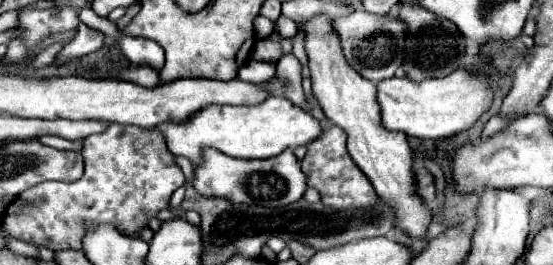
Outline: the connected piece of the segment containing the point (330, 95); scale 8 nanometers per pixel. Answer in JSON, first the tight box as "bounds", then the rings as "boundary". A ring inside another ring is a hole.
{"bounds":[299,16,431,240],"boundary":[[[315,16],[305,24],[299,24],[307,32],[305,50],[309,56],[309,70],[313,80],[313,94],[319,100],[325,116],[347,132],[347,150],[363,174],[371,180],[381,200],[389,202],[397,210],[395,226],[407,236],[427,240],[427,228],[431,224],[431,208],[417,198],[417,180],[413,174],[413,150],[407,142],[407,134],[387,130],[381,126],[381,108],[377,106],[377,86],[361,74],[357,74],[345,62],[337,34],[333,34],[331,20],[327,16]]]}

